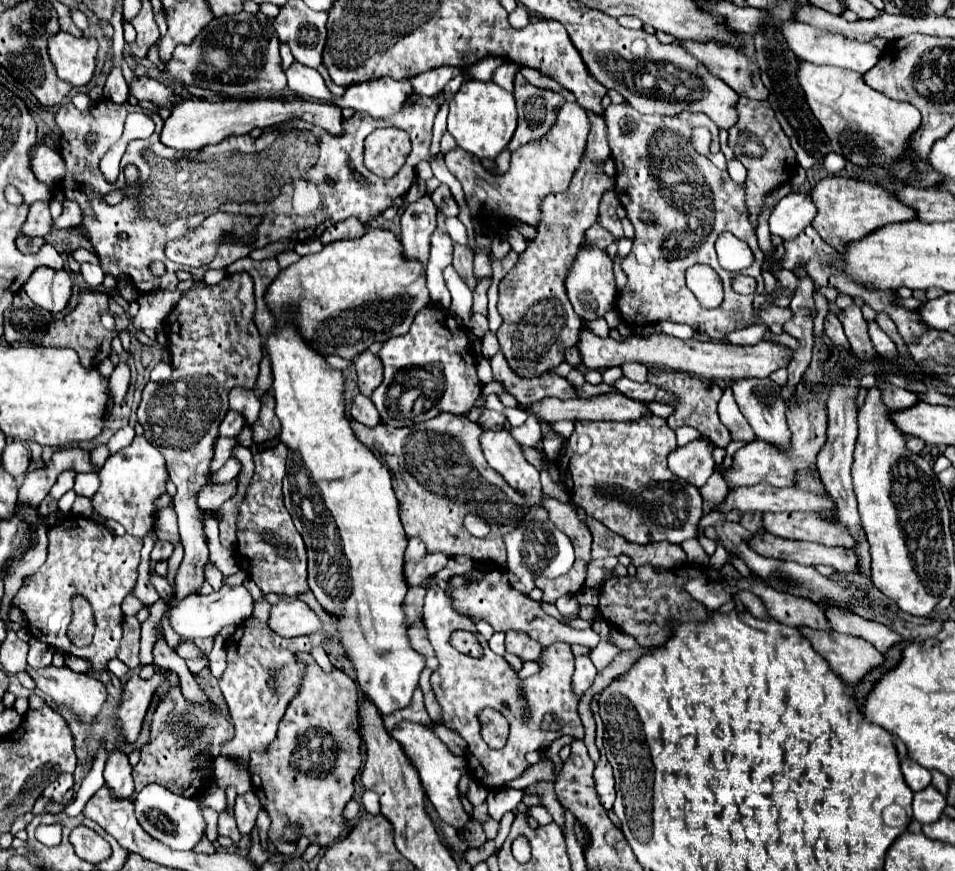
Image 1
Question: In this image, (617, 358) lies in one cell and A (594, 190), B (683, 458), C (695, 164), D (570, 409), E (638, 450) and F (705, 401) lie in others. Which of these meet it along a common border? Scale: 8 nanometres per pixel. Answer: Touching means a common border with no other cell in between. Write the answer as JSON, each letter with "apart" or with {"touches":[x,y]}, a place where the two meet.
{"A":{"touches":[577,335]},"B":"apart","C":{"touches":[719,341]},"D":"apart","E":"apart","F":{"touches":[682,372]}}

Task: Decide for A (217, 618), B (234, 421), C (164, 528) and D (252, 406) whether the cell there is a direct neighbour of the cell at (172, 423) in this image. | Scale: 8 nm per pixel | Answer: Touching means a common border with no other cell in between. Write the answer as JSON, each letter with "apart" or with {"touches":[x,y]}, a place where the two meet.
{"A":{"touches":[184,598]},"B":{"touches":[220,423]},"C":{"touches":[177,523]},"D":{"touches":[232,389]}}

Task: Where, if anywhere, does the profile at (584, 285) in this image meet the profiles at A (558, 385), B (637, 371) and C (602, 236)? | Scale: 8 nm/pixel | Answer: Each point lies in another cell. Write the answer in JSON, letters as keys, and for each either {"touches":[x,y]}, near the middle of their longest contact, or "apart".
{"A":"apart","B":"apart","C":{"touches":[595,245]}}

